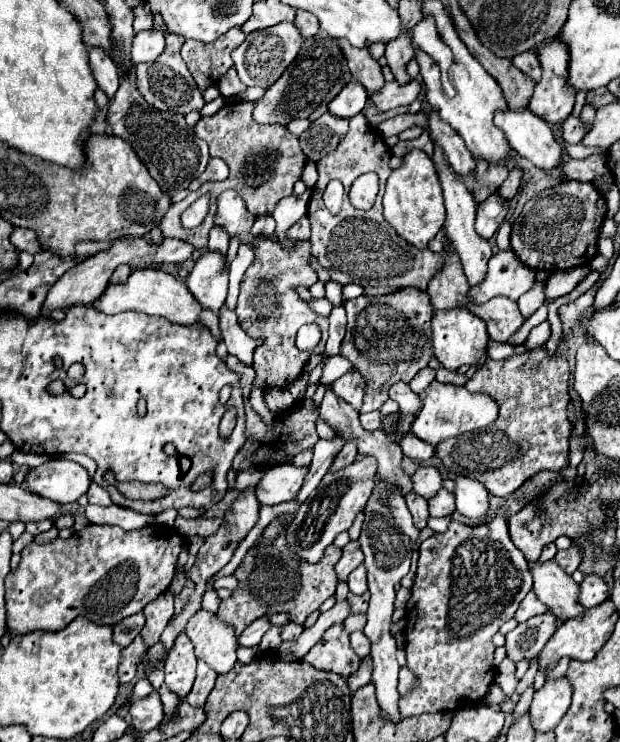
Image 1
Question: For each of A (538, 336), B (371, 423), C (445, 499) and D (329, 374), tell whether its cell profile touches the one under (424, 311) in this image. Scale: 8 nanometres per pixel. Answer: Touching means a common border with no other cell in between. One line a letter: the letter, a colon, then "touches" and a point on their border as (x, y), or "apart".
A: apart
B: touches (370, 411)
C: apart
D: touches (348, 360)

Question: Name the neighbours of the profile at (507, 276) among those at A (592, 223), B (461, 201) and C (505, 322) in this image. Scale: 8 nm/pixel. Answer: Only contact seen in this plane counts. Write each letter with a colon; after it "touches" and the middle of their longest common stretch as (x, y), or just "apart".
A: touches (522, 262)
B: touches (486, 273)
C: touches (493, 297)

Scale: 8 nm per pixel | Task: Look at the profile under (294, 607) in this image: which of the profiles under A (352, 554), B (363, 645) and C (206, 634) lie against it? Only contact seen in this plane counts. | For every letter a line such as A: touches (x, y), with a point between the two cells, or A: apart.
A: touches (336, 563)
B: apart
C: touches (227, 623)

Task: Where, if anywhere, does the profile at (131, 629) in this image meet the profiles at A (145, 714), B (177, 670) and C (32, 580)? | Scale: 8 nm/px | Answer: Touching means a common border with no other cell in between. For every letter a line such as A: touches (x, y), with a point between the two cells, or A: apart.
A: apart
B: apart
C: touches (127, 617)

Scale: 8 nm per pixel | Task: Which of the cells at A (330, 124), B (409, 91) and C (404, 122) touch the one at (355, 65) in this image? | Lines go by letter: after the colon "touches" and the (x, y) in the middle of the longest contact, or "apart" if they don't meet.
A: apart
B: touches (377, 89)
C: apart

